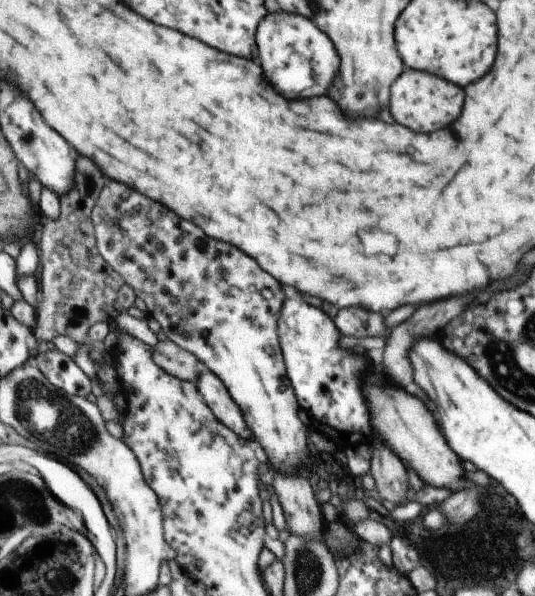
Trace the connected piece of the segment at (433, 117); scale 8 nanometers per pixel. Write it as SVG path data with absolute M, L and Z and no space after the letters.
M404 69L404 72L396 78L391 88L393 98L390 98L389 112L393 120L401 126L409 126L413 132L433 132L437 128L449 126L461 110L464 89L447 79L441 78L425 71Z

